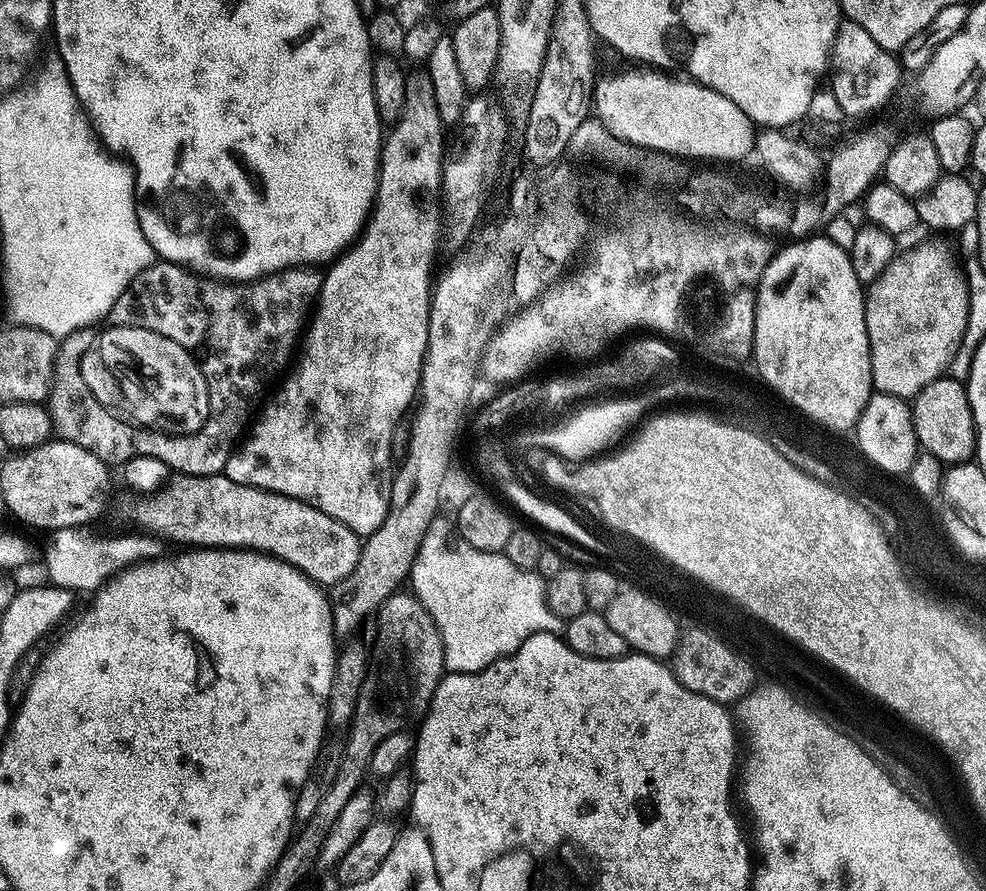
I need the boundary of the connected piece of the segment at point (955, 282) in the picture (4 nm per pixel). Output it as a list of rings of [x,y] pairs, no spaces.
[[[932,238],[936,240],[928,240],[925,244],[916,244],[913,248],[901,251],[886,266],[886,270],[882,270],[880,277],[867,285],[866,295],[864,297],[864,317],[866,318],[866,334],[870,342],[870,366],[872,367],[872,387],[877,393],[885,396],[896,396],[900,400],[911,401],[923,388],[930,386],[930,382],[941,379],[951,369],[952,360],[956,356],[956,351],[960,349],[960,344],[964,341],[966,334],[966,326],[968,325],[968,278],[965,269],[960,268],[960,264],[956,261],[956,256],[943,244],[943,239]]]

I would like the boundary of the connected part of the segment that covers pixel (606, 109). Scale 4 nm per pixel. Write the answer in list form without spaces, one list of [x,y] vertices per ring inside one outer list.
[[[640,71],[644,72],[630,72],[612,82],[595,83],[594,116],[610,134],[634,147],[688,162],[744,160],[753,155],[757,125],[730,98],[703,84],[666,80],[659,73]]]

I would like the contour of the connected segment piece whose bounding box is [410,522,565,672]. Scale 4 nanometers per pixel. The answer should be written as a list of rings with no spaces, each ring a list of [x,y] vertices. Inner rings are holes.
[[[433,523],[422,538],[416,561],[412,563],[411,591],[428,611],[444,648],[444,667],[448,672],[480,672],[495,660],[510,655],[526,638],[539,632],[563,633],[565,621],[553,615],[544,599],[545,577],[527,568],[514,566],[503,554],[483,552],[461,538],[451,523]]]

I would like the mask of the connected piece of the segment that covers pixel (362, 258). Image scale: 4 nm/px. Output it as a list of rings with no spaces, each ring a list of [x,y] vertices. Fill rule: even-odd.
[[[427,67],[417,68],[420,68],[417,72],[409,71],[404,77],[404,101],[394,120],[396,129],[382,140],[376,203],[368,223],[352,248],[327,269],[328,273],[323,273],[320,295],[298,348],[296,369],[294,364],[276,397],[259,409],[258,419],[223,470],[223,475],[242,486],[254,486],[306,502],[322,510],[322,514],[330,514],[330,518],[342,522],[342,526],[350,526],[361,538],[374,534],[386,518],[388,495],[392,492],[392,439],[404,411],[412,400],[414,404],[420,391],[430,293],[434,287],[432,259],[436,248],[438,252],[442,227],[440,179],[446,151],[444,120],[440,117],[442,110],[434,98],[434,82]]]

